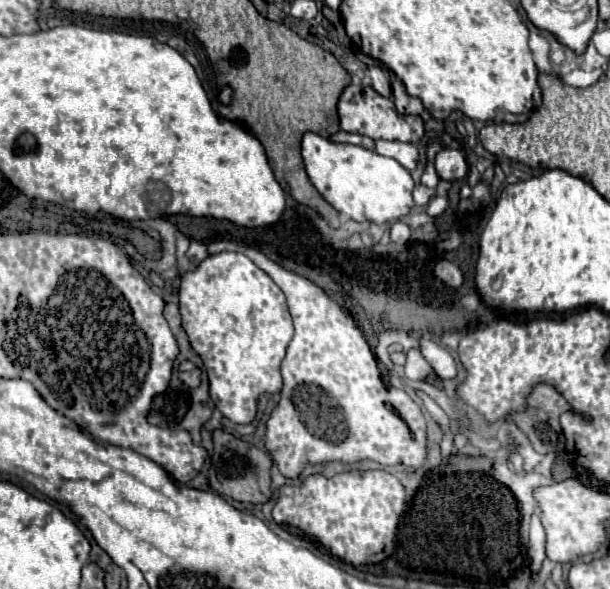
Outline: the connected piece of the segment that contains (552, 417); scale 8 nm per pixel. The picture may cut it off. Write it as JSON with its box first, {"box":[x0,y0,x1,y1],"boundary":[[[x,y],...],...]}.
{"box":[512,384,570,454],"boundary":[[[538,384],[528,398],[528,410],[514,414],[512,422],[530,438],[538,454],[566,450],[566,438],[558,424],[562,412],[570,410],[566,398],[550,384]]]}

